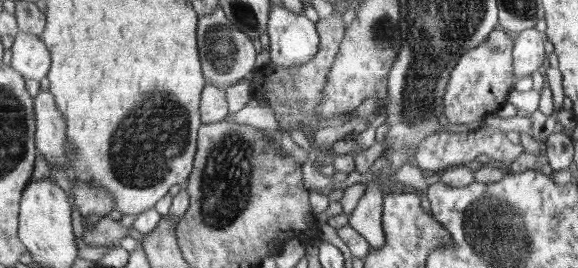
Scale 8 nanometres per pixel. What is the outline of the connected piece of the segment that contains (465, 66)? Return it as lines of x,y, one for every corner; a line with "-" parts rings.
494,30
477,48
464,53
446,88
445,115
449,123
472,123
498,111
508,99
508,91
517,80
514,74
515,40
503,30

